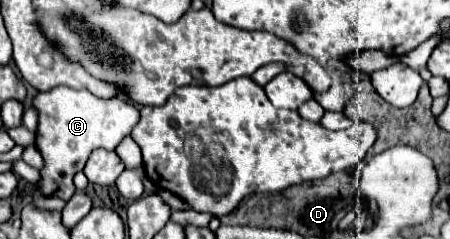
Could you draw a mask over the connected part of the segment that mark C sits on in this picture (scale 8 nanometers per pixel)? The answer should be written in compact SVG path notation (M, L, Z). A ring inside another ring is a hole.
M66 86L38 92L32 106L38 112L36 148L44 158L44 168L40 170L40 180L36 184L28 182L26 188L20 190L20 198L32 196L38 190L44 196L56 196L68 202L76 192L72 178L84 168L92 150L114 150L122 142L122 138L132 132L140 118L140 110L118 96L104 100L90 94L88 90L72 90Z

